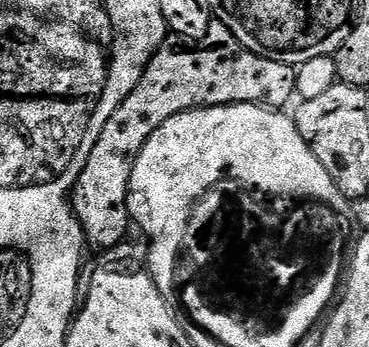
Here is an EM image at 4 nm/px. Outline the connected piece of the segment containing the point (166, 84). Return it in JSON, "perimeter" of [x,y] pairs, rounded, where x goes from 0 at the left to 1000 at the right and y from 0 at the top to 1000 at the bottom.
{"perimeter":[[[566,84],[556,110],[496,110],[491,98],[466,98],[444,112],[444,124],[423,144],[401,190],[390,199],[385,231],[331,288],[331,300],[287,346],[287,369],[276,369],[255,398],[255,438],[244,438],[244,461],[233,461],[233,484],[222,484],[222,507],[211,507],[206,545],[190,562],[206,628],[228,660],[228,695],[260,726],[304,720],[339,695],[336,674],[352,654],[347,622],[347,533],[363,473],[407,392],[461,346],[461,334],[482,334],[507,317],[545,317],[550,305],[642,305],[678,300],[680,305],[721,305],[729,311],[770,311],[802,271],[799,187],[732,173],[721,161],[675,156],[648,130],[637,110],[621,104],[604,84]]]}

